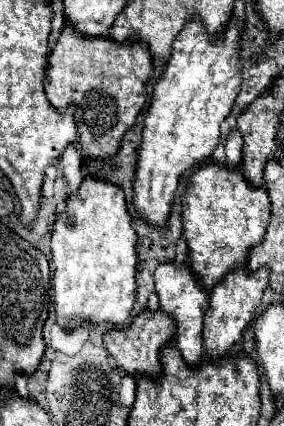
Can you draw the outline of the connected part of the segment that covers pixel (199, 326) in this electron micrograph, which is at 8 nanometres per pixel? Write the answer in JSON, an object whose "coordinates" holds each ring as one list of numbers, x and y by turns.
{"coordinates":[[165,263,155,269,155,289,159,295,159,309,173,317,177,333,175,333,175,347,181,351,185,363,189,367,197,367,201,357,203,357,203,317,207,311,207,301,209,293,197,285,191,269,187,265,177,267,175,263]]}

